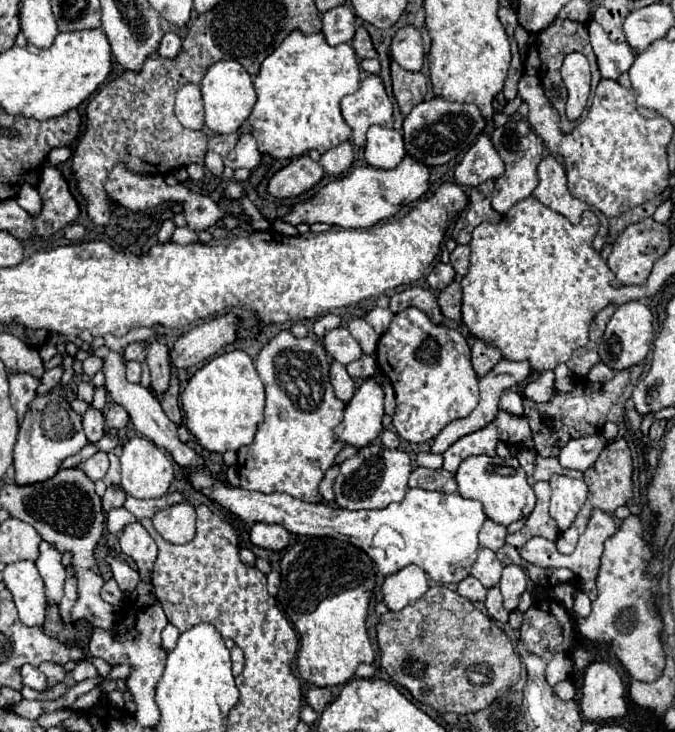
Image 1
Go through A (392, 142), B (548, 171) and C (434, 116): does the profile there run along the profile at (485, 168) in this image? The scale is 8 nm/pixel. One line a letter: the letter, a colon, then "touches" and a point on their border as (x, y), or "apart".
A: apart
B: apart
C: touches (470, 146)

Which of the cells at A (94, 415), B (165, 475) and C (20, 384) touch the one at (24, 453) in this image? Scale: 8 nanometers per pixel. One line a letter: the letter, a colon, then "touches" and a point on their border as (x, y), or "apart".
A: touches (84, 431)
B: apart
C: touches (27, 409)

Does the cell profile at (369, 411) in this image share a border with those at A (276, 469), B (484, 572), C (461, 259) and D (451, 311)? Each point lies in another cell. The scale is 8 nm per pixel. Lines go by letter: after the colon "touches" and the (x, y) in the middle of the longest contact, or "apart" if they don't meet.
A: touches (338, 424)
B: apart
C: apart
D: apart

